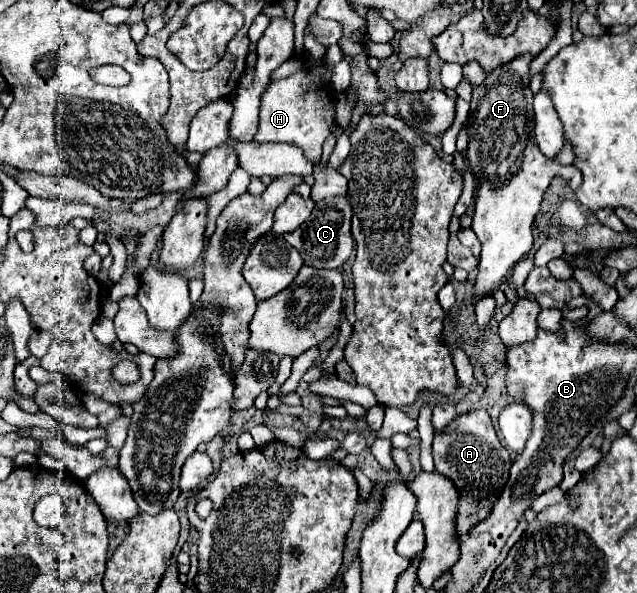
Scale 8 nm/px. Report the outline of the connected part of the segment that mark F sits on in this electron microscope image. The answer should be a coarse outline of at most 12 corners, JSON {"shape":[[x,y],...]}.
{"shape":[[523,54],[473,88],[473,286],[493,296],[531,252],[553,176],[533,134]]}

